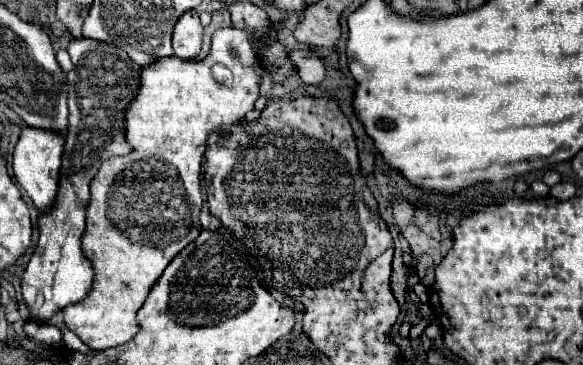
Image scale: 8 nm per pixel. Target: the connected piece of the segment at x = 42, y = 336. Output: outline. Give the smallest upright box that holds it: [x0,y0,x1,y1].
[25,322,63,346]

